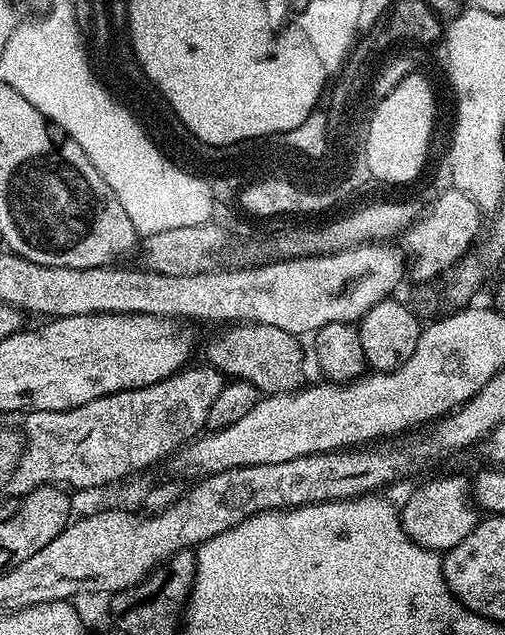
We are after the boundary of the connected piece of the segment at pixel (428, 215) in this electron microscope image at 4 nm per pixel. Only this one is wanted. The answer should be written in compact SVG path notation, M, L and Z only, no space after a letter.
M444 190L440 191L435 197L433 202L429 203L425 210L412 221L410 227L408 227L404 234L403 250L407 257L407 270L408 273L417 280L427 280L423 282L429 282L429 280L441 273L443 270L448 271L452 269L463 256L465 256L471 249L471 245L480 228L481 220L483 220L482 211L476 206L476 203L463 191L457 190Z

